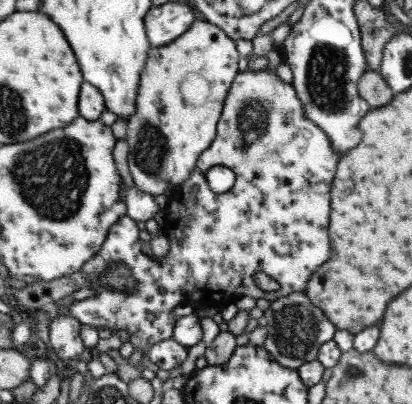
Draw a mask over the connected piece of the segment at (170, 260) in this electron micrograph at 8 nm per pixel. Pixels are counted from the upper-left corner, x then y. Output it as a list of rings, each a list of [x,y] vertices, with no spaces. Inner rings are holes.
[[[246,69],[240,72],[225,98],[216,141],[201,155],[195,173],[179,189],[183,207],[167,206],[163,230],[170,242],[170,249],[166,256],[161,258],[151,254],[145,238],[141,236],[141,223],[129,217],[121,218],[109,233],[101,253],[82,269],[88,279],[94,281],[89,287],[96,294],[75,301],[67,308],[58,308],[57,315],[69,314],[81,323],[97,328],[124,329],[128,332],[132,347],[140,349],[147,358],[156,343],[174,337],[178,317],[173,315],[173,311],[179,305],[208,308],[237,303],[241,297],[274,302],[295,292],[306,293],[311,275],[331,259],[331,183],[341,157],[343,153],[333,149],[329,135],[308,118],[304,103],[292,83],[285,83],[275,70]],[[217,165],[229,167],[237,174],[235,186],[227,193],[215,193],[209,187],[207,172]],[[117,262],[125,262],[129,266],[138,281],[138,290],[128,292],[98,284],[98,277]],[[259,271],[274,279],[279,285],[278,290],[263,291],[255,281],[255,273]]]

